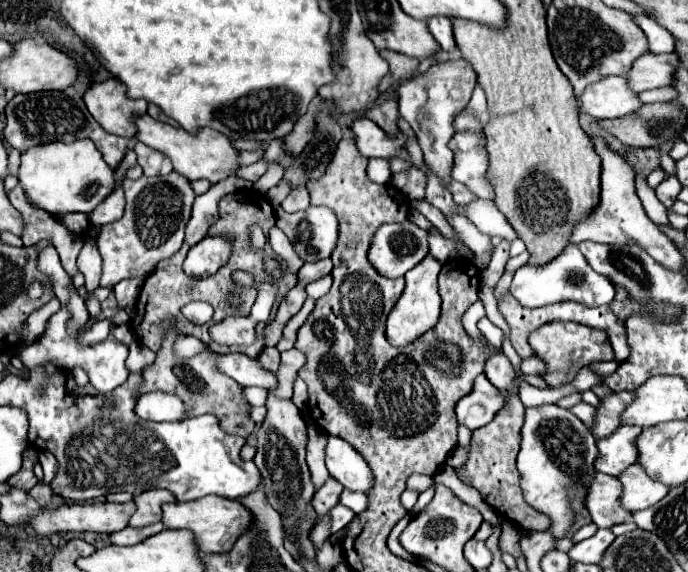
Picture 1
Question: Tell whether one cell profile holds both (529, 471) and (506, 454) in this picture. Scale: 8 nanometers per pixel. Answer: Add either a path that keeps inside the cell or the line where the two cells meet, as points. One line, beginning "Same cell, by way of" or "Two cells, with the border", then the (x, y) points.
Two cells, with the border (525, 407), (524, 423), (521, 429), (521, 447), (519, 447), (519, 454), (517, 455), (520, 486), (524, 500), (534, 510), (545, 514), (551, 522)

